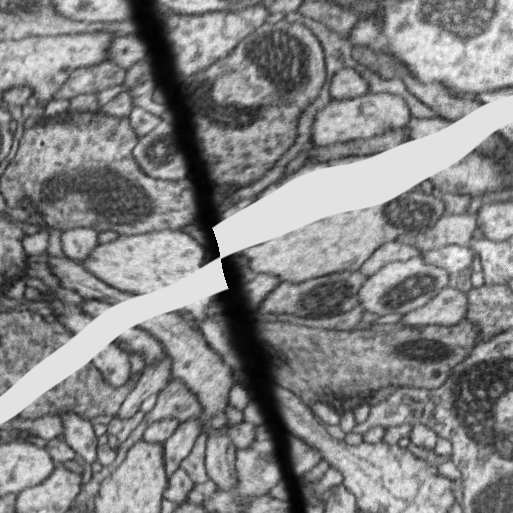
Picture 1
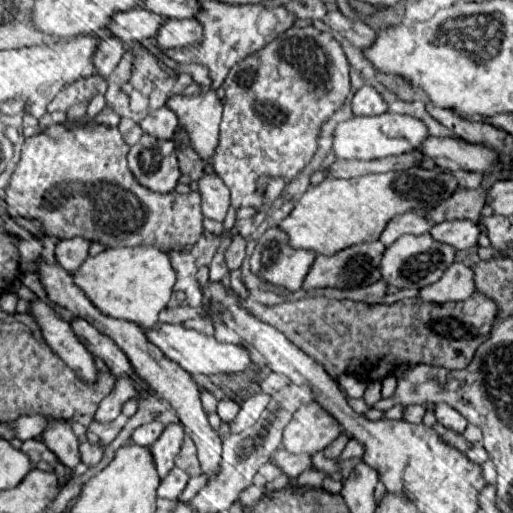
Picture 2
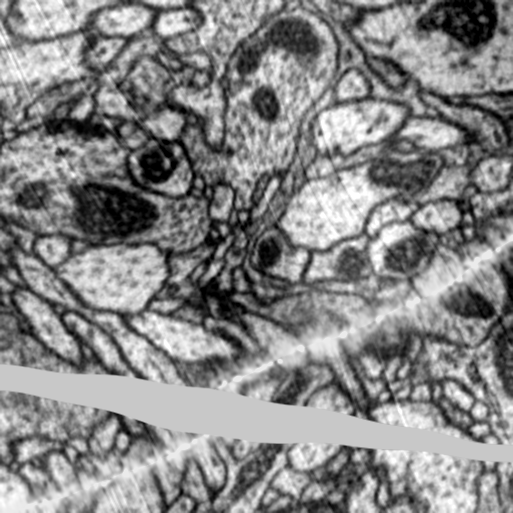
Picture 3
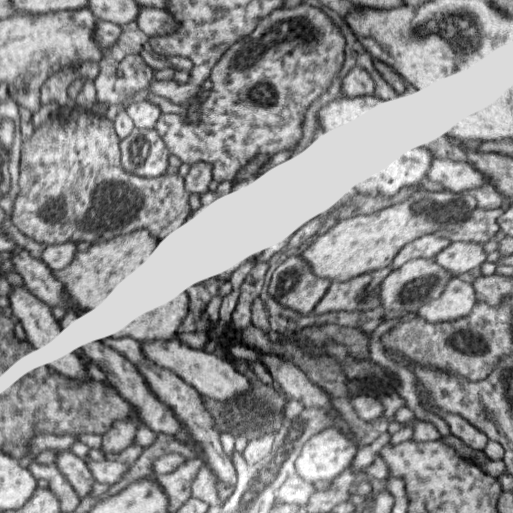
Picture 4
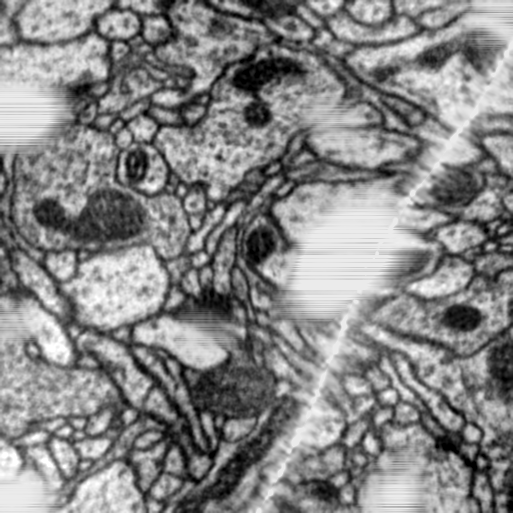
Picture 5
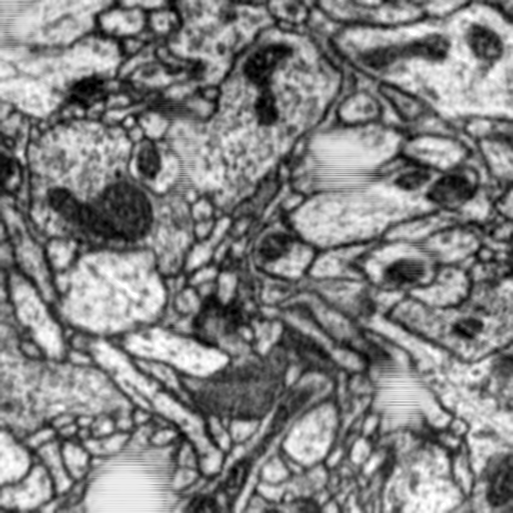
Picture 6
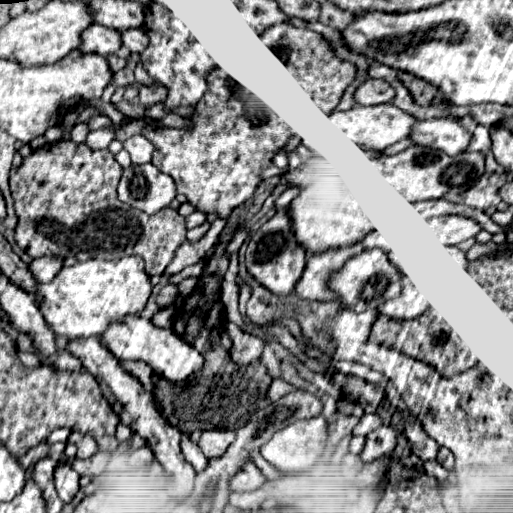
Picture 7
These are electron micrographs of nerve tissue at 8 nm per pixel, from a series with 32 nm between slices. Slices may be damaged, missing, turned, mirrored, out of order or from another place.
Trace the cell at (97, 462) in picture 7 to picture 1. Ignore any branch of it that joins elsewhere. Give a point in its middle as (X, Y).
(106, 456)

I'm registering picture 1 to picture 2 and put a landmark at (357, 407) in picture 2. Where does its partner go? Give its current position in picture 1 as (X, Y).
(335, 434)

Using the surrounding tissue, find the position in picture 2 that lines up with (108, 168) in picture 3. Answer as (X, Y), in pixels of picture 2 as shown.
(114, 165)

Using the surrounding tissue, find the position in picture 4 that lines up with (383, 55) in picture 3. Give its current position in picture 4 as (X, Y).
(386, 56)

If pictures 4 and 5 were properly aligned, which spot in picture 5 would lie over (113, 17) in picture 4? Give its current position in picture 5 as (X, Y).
(120, 34)

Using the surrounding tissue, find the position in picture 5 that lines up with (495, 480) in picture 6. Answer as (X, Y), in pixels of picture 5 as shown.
(512, 495)

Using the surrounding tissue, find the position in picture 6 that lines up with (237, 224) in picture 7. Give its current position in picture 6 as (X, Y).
(242, 224)

